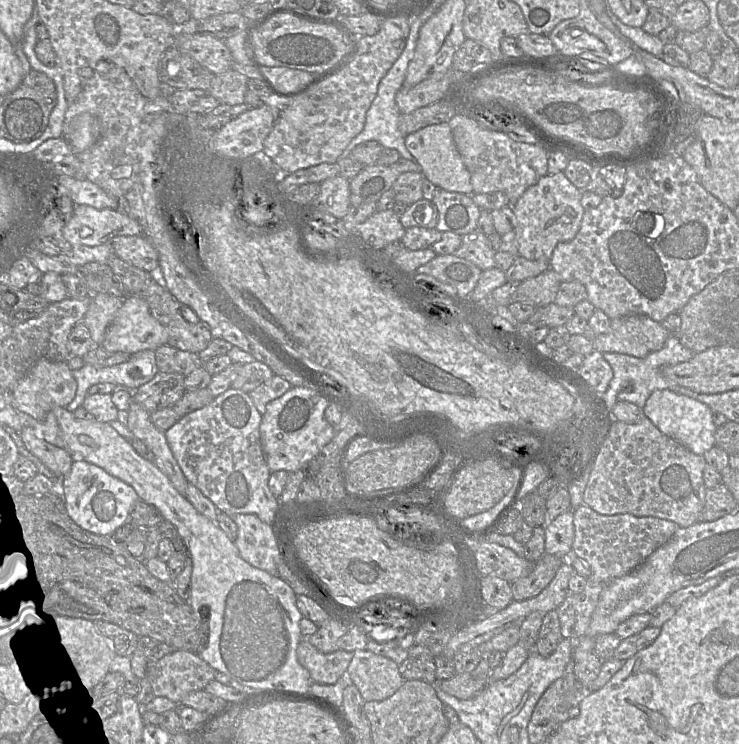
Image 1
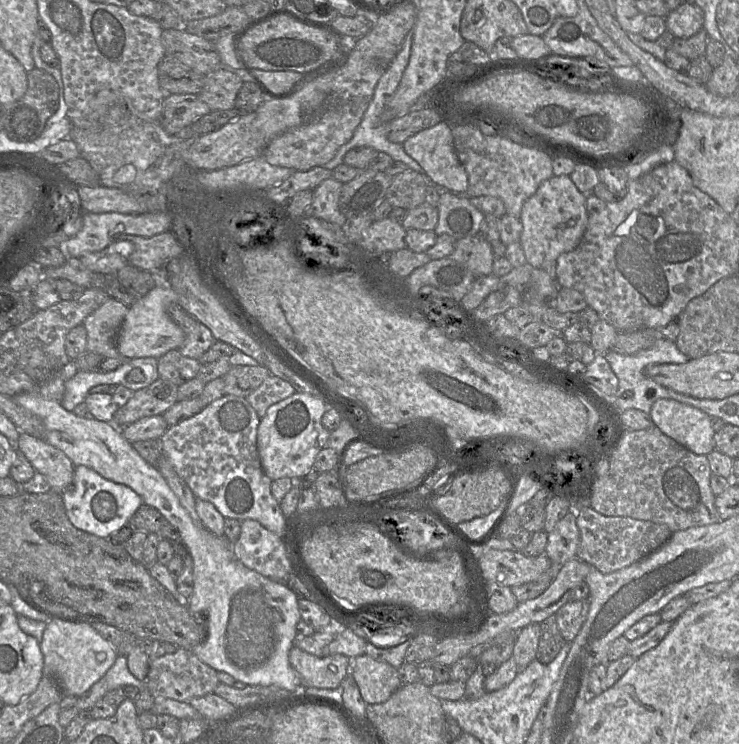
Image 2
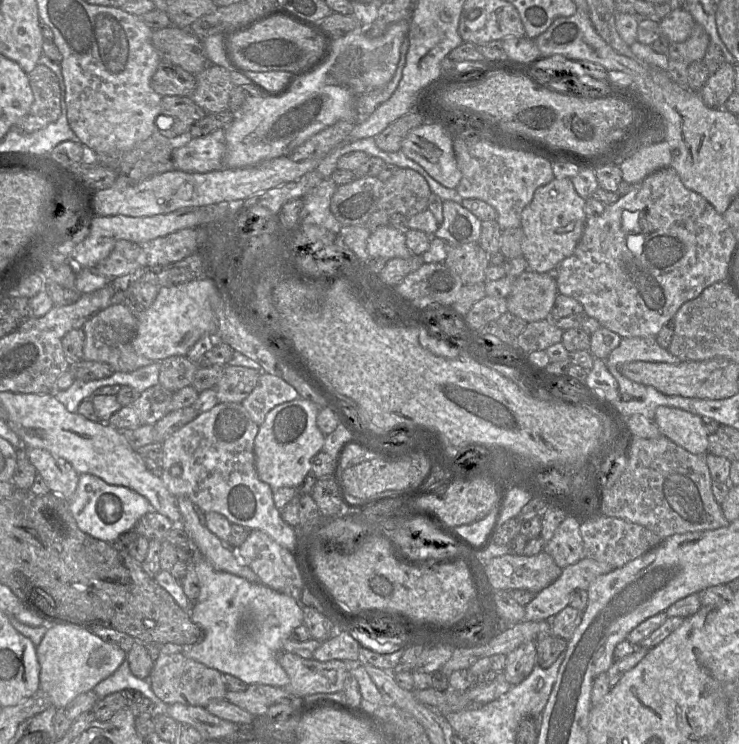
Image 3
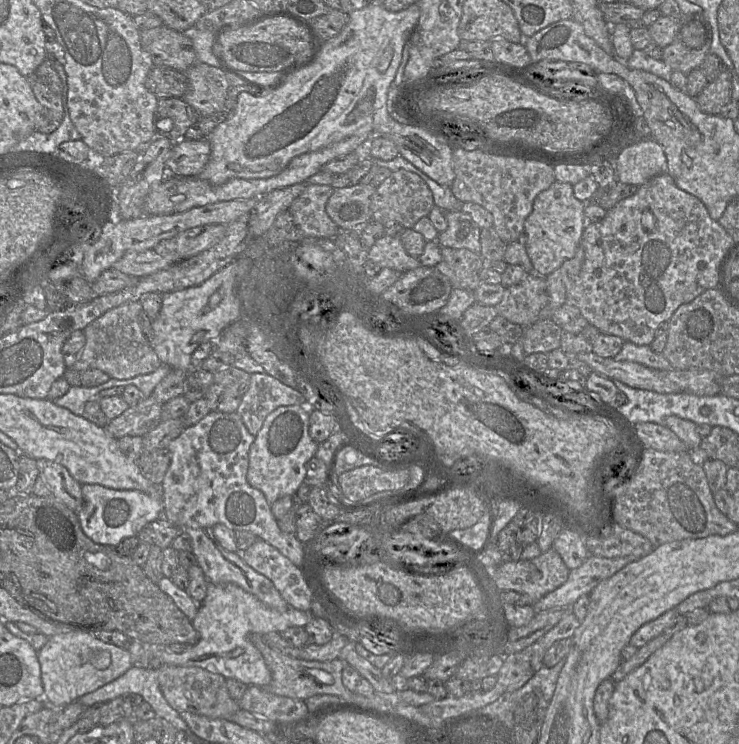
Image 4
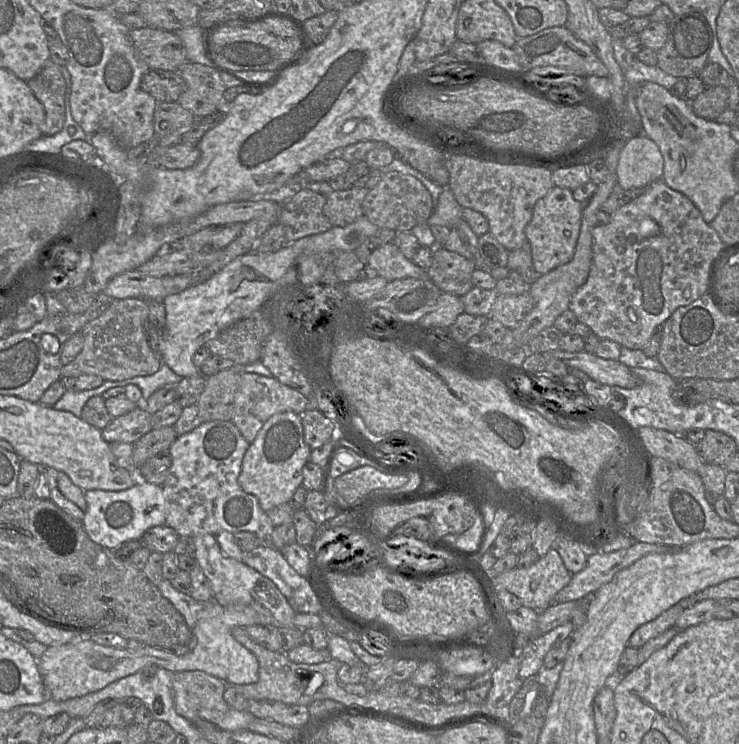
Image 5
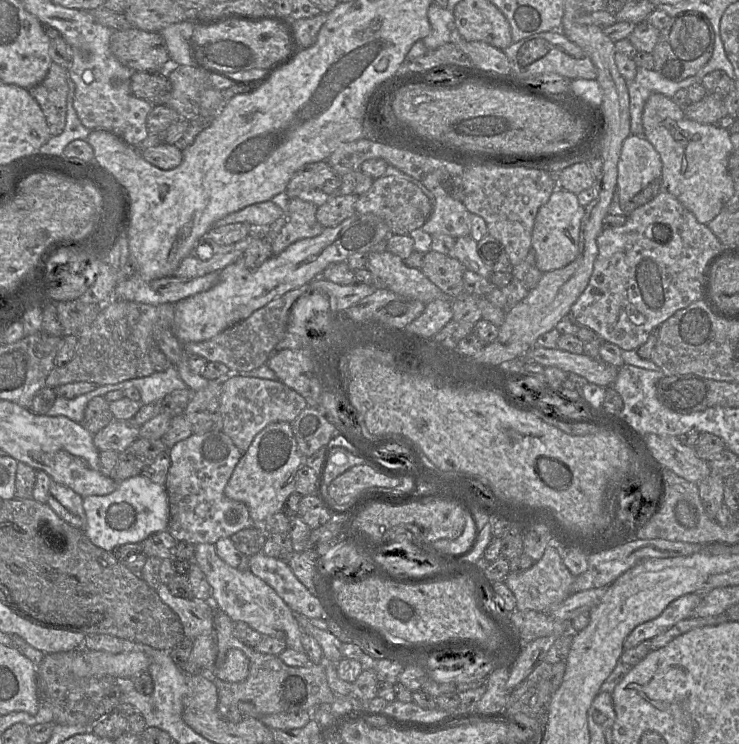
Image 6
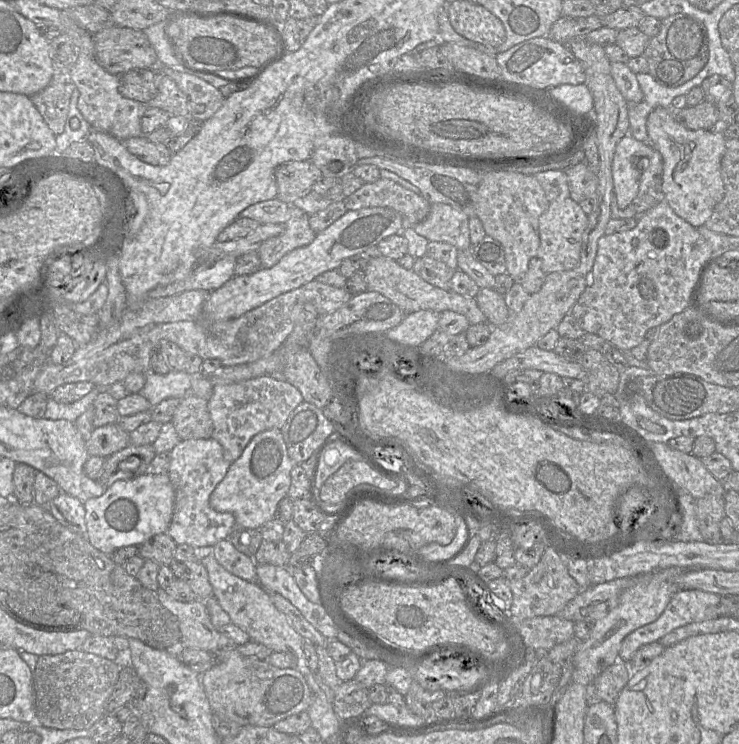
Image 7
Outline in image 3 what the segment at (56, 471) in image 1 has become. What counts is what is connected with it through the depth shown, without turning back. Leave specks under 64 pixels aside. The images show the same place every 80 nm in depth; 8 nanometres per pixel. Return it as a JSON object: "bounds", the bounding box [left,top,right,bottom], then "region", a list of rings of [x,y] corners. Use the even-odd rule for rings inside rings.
{"bounds":[25,447,79,500],"region":[[[25,447],[27,456],[50,492],[70,500],[76,493],[79,475],[67,460],[41,448]]]}

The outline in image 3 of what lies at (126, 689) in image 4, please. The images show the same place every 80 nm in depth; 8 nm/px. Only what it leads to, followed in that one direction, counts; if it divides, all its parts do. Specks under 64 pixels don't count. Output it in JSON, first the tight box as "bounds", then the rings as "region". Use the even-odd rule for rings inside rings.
{"bounds":[93,658,167,712],"region":[[[127,658],[112,675],[97,684],[93,691],[100,699],[126,689],[141,692],[144,697],[150,699],[158,707],[158,712],[165,712],[167,705],[155,695],[148,679],[140,679],[133,675]]]}

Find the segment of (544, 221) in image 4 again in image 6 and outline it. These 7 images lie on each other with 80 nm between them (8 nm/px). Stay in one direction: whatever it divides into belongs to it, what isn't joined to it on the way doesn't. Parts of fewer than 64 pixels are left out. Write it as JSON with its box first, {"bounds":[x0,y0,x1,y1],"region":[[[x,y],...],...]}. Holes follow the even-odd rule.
{"bounds":[531,188,584,273],"region":[[[557,188],[539,208],[534,221],[531,244],[535,251],[536,266],[542,273],[563,268],[575,260],[583,216],[584,207],[579,204],[577,195],[563,188]]]}

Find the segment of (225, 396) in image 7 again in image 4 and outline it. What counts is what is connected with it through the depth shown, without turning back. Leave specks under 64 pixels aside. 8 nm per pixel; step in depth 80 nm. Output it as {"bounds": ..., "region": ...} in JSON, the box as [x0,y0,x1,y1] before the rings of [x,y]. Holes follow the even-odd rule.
{"bounds":[237,373,305,436],"region":[[[253,373],[237,409],[247,430],[256,436],[266,417],[280,406],[301,405],[305,397],[267,373]]]}

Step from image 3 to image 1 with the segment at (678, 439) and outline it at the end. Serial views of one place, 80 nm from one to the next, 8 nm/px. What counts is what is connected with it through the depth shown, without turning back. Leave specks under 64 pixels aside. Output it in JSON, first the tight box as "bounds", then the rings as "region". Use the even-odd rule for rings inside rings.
{"bounds":[643,390,715,455],"region":[[[655,390],[643,408],[644,415],[666,436],[676,440],[697,455],[702,455],[715,445],[714,412],[705,404],[671,390]]]}

